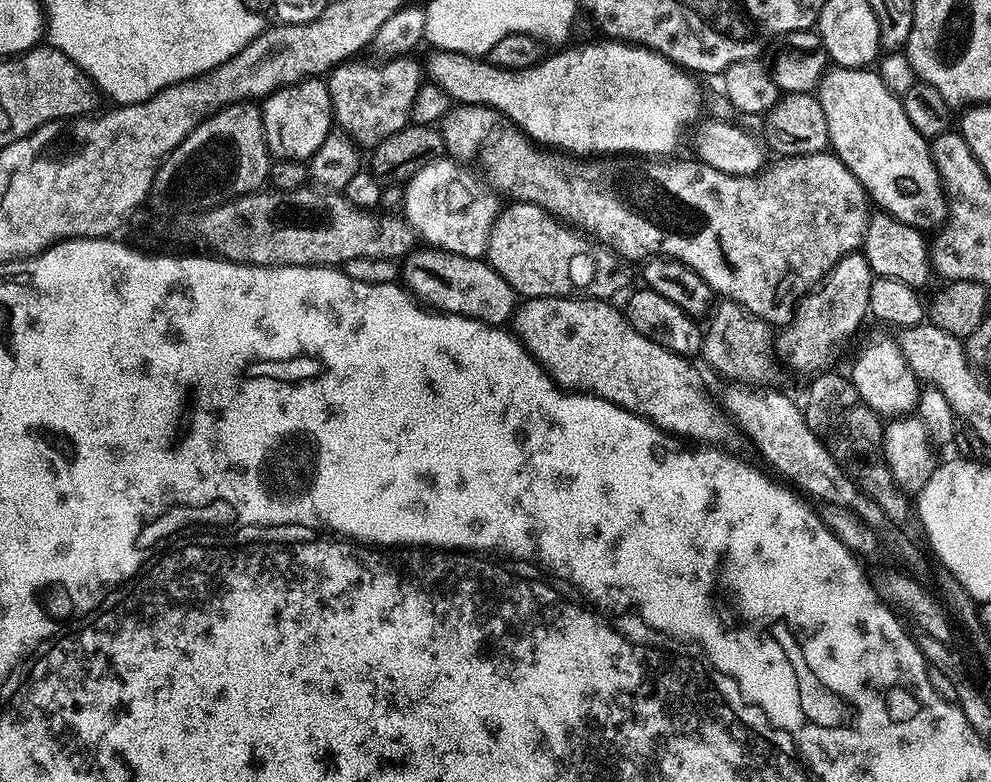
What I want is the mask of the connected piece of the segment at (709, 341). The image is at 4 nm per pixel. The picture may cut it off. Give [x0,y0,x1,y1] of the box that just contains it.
[702,298,770,382]

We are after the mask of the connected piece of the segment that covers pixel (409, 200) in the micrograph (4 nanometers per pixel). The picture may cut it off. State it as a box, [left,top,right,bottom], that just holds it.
[402,158,502,258]

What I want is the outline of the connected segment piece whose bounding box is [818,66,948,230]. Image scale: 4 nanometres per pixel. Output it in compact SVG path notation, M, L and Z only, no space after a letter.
M829 67L820 80L818 99L822 114L826 114L828 142L831 151L858 178L858 182L868 194L868 199L876 204L881 213L893 216L898 222L908 224L911 228L929 230L939 229L948 218L948 201L944 195L944 186L932 160L929 141L906 118L904 101L882 82L876 70L866 68Z

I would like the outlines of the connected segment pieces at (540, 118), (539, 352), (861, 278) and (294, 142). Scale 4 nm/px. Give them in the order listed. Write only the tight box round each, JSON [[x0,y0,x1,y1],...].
[[426,38,700,158],[514,296,716,442],[774,251,874,378],[260,78,334,161]]

